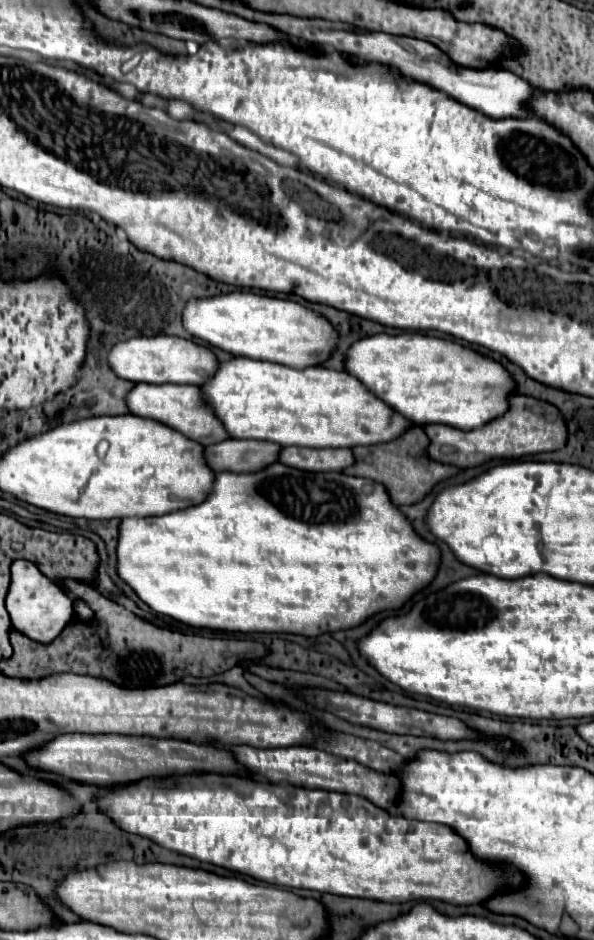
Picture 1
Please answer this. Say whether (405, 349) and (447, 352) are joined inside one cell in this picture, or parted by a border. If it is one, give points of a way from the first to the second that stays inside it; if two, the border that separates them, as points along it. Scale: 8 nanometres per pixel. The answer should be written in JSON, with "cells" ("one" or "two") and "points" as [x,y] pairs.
{"cells":"one","points":[[427,349]]}

